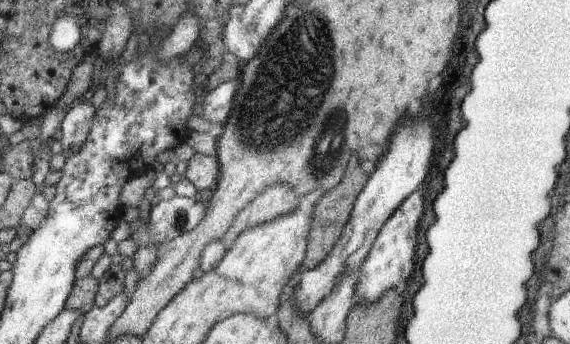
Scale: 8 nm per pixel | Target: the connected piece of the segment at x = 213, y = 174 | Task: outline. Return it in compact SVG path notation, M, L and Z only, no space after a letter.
M194 153L187 161L184 178L188 178L198 191L206 188L213 190L217 185L220 171L217 157Z

